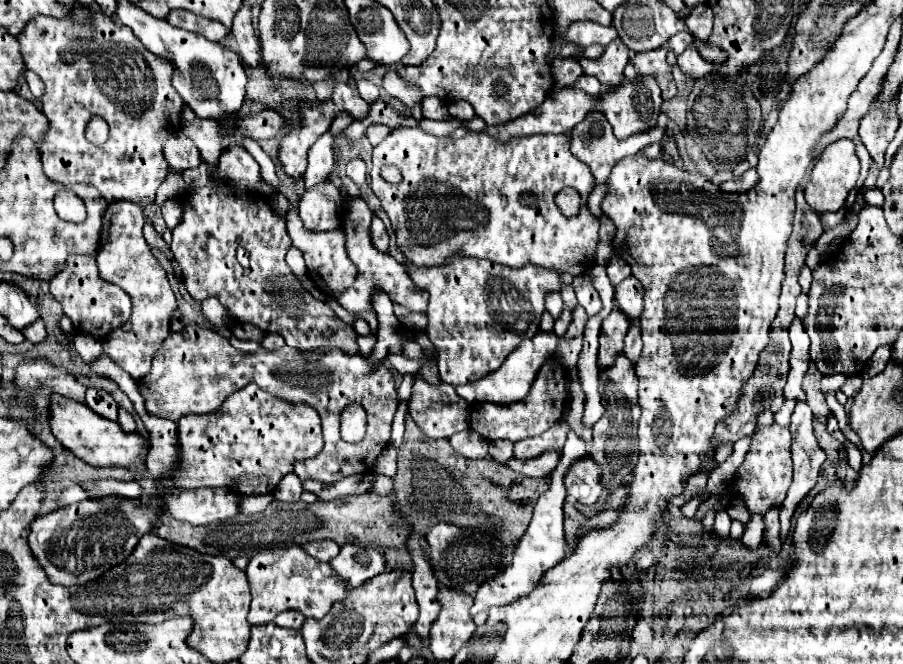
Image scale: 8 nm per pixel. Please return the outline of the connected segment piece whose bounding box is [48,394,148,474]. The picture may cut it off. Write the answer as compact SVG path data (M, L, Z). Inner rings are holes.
M50 394L48 396L48 406L50 406L50 430L54 438L74 452L80 460L92 466L126 466L134 474L140 474L144 468L144 458L148 448L144 446L142 436L134 434L124 434L118 422L104 420L102 416L96 416L86 404L80 404L76 400L64 398L60 394Z

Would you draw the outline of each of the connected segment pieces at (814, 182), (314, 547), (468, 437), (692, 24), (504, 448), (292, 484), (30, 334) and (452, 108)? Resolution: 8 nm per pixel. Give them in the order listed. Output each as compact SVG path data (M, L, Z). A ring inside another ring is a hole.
M836 140L832 142L814 162L814 168L810 172L810 180L806 184L806 202L810 208L816 212L838 212L846 198L848 192L856 188L860 176L860 160L854 152L854 142L852 140Z
M314 540L314 542L304 544L304 550L322 562L330 562L338 554L340 546L332 540Z
M472 430L458 432L456 436L450 438L450 444L458 454L466 458L486 458L488 456L488 440L484 440L482 436L478 436L478 432L472 432Z
M696 4L690 18L686 18L692 36L698 40L708 40L708 36L712 34L712 22L714 22L714 14L708 4Z
M508 440L492 442L492 444L490 444L490 456L492 456L496 462L504 464L508 458L514 456L514 444L508 442Z
M288 474L284 476L284 480L280 480L278 488L274 490L274 498L284 502L298 502L303 490L300 478L296 474Z
M38 318L36 322L32 322L32 324L30 324L28 328L24 328L22 332L24 332L26 340L30 340L30 342L34 342L34 344L46 340L46 328L44 328L44 320L42 320L42 318Z
M454 100L448 106L450 117L469 120L475 116L474 109L465 100Z

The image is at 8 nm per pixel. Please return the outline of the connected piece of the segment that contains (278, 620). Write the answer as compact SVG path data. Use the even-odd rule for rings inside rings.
M281 612L274 620L274 623L284 628L300 628L304 622L304 616L300 612Z

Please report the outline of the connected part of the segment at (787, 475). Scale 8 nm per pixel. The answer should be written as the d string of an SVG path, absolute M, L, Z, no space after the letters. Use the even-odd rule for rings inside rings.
M778 424L756 430L744 464L732 478L730 492L738 494L750 514L766 514L774 506L782 506L784 496L792 482L792 460L790 460L790 432Z

